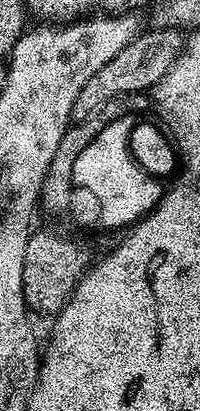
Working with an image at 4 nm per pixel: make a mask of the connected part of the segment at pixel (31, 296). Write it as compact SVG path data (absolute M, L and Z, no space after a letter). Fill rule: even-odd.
M32 231L25 246L25 270L23 271L23 293L28 309L39 312L58 312L67 305L75 287L83 279L89 267L87 248L78 244L63 232Z

